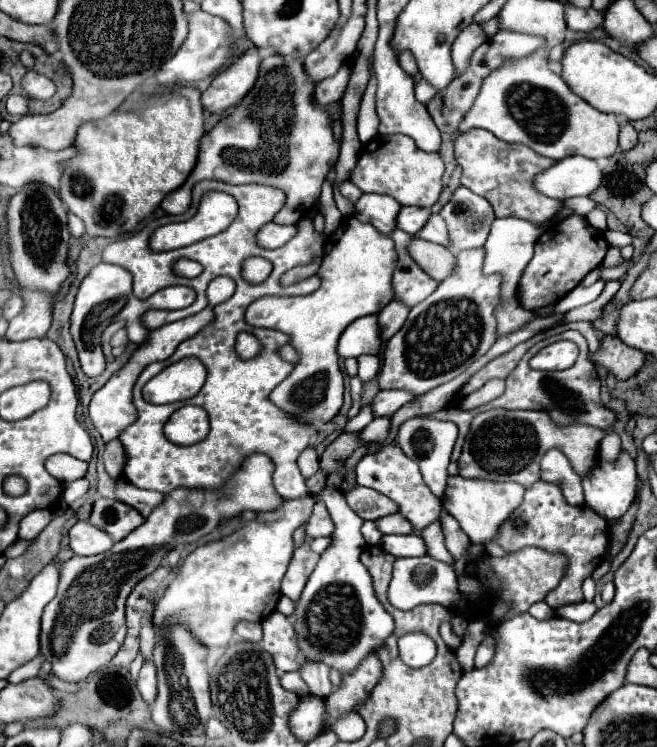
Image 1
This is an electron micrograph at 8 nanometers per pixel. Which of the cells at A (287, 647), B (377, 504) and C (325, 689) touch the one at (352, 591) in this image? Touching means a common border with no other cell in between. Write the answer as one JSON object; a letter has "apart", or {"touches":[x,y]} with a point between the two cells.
{"A":{"touches":[296,639]},"B":{"touches":[350,508]},"C":{"touches":[317,660]}}

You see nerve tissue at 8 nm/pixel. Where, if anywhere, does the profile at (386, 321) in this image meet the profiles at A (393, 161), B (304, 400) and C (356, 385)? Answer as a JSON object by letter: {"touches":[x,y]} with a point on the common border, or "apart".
{"A":"apart","B":{"touches":[384,306]},"C":"apart"}

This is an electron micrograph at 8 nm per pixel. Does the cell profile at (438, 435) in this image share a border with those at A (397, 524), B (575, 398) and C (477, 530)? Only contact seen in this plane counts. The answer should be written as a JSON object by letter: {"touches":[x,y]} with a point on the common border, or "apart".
{"A":"apart","B":{"touches":[457,431]},"C":{"touches":[445,487]}}

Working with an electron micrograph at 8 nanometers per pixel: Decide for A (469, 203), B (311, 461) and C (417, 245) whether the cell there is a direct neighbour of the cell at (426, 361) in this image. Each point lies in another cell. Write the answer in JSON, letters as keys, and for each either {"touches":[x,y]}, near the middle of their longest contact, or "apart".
{"A":{"touches":[469,249]},"B":"apart","C":{"touches":[451,271]}}

